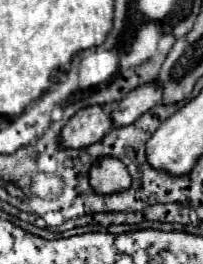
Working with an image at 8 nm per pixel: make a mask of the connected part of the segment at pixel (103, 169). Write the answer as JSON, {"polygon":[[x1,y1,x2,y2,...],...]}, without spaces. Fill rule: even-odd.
{"polygon":[[101,156,89,170,89,182,97,194,113,194,131,186,127,166,113,156]]}

